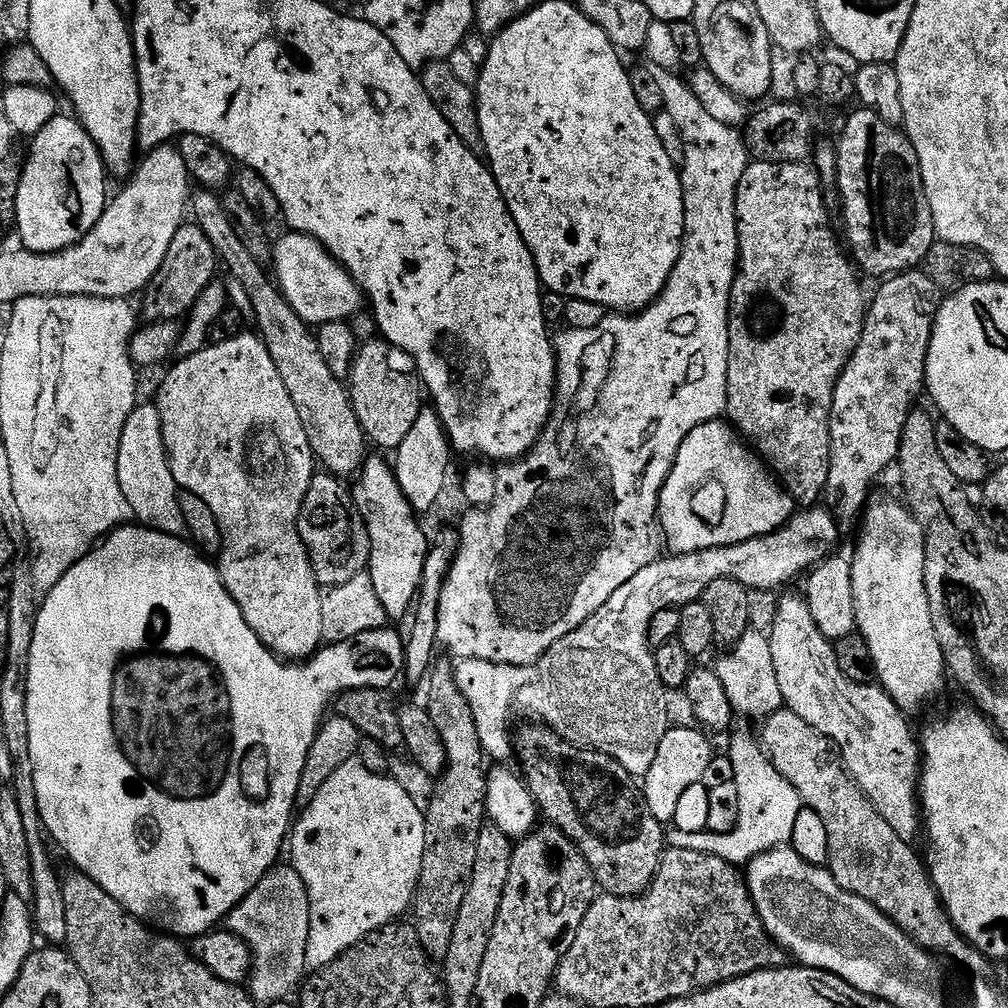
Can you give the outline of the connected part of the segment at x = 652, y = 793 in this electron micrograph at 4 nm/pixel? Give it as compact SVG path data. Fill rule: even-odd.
M669 727L668 733L658 746L658 754L654 754L654 763L642 777L642 795L650 814L658 818L665 826L672 824L672 819L678 807L678 798L689 786L701 783L705 779L708 767L712 764L712 744L703 736L705 733L699 727L676 728Z

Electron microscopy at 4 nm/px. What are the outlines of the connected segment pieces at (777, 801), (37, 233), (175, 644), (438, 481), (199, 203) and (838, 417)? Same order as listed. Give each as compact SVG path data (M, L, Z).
M748 732L736 733L730 742L730 764L734 782L724 782L710 789L710 819L707 832L687 833L676 827L665 831L665 845L672 849L713 854L737 866L747 865L754 857L771 849L787 847L792 840L795 819L803 800L794 786L780 774L760 742Z
M58 114L36 136L31 137L32 149L26 152L22 182L18 186L15 231L20 231L20 240L30 252L64 252L70 246L79 244L85 234L94 230L98 218L102 218L108 206L110 191L104 181L106 169L100 151L90 134L71 115Z
M129 522L129 523L127 523L127 524L125 524L125 525L123 525L123 526L121 526L121 527L119 527L119 528L116 528L116 529L115 529L115 530L114 530L114 531L112 531L112 532L110 532L110 533L108 533L108 535L107 535L107 536L105 536L105 537L103 537L103 539L101 539L101 540L100 540L100 541L99 541L99 543L97 543L97 544L96 544L96 545L95 545L95 547L93 547L93 548L92 548L92 549L91 549L91 550L90 550L90 551L88 551L88 553L87 553L87 554L86 554L86 555L85 555L85 556L84 556L84 557L83 557L83 558L82 558L82 559L80 559L80 561L78 561L78 562L77 562L77 563L76 563L76 564L75 564L75 565L74 565L74 567L73 567L73 568L72 568L72 569L71 569L71 570L70 570L70 571L69 571L69 572L67 572L67 573L66 573L66 574L65 574L65 575L64 575L64 577L62 577L62 579L61 579L61 580L60 580L60 581L59 581L59 582L58 582L58 586L54 586L54 587L53 587L53 588L51 588L51 590L50 590L50 591L49 591L49 592L47 592L47 594L46 594L46 595L45 595L45 596L44 596L44 597L43 597L43 600L42 600L42 603L41 603L41 604L40 604L40 605L39 605L39 611L38 611L38 612L37 612L37 613L36 613L36 625L35 625L35 626L34 626L34 634L33 634L33 645L32 645L32 646L31 646L31 647L30 647L30 660L29 660L29 680L28 680L28 697L27 697L27 698L26 698L26 714L28 714L28 715L29 715L29 744L30 744L30 759L31 759L31 761L32 761L32 763L33 763L33 766L34 766L34 788L35 788L35 790L36 790L36 791L37 791L37 798L38 798L38 810L39 810L39 811L40 811L40 821L41 821L41 822L42 822L42 823L43 823L43 824L44 824L44 831L45 831L45 833L47 833L47 835L48 835L48 836L49 836L49 837L51 837L51 839L52 839L52 836L53 836L53 838L54 838L54 839L56 839L56 844L57 844L57 846L58 846L58 847L60 847L60 848L61 848L61 850L62 850L62 851L64 851L64 852L65 852L65 854L66 854L66 855L68 855L68 856L69 856L69 858L70 858L70 859L72 859L72 865L71 865L71 867L72 867L72 868L73 868L73 869L76 869L76 870L79 870L79 871L81 871L81 872L84 872L84 873L86 873L86 874L87 874L87 875L88 875L88 876L89 876L89 877L90 877L90 878L91 878L91 880L93 880L93 881L94 881L94 882L98 882L98 886L102 886L102 890L106 890L106 894L110 894L110 898L114 898L114 902L118 902L118 903L119 903L119 904L121 904L121 905L122 905L122 907L123 907L123 908L124 908L124 909L125 909L125 910L127 910L127 911L128 911L128 913L130 913L130 915L131 915L131 916L135 916L135 917L136 917L136 919L138 919L138 920L143 920L143 921L144 921L144 923L145 923L145 924L147 924L147 925L149 925L149 926L151 926L151 927L152 927L152 928L153 928L153 929L156 929L156 930L159 930L159 931L161 931L161 932L163 932L163 933L165 933L165 934L167 934L167 935L169 935L169 936L174 936L174 937L177 937L177 938L185 938L185 937L184 937L184 936L188 936L188 937L187 937L187 938L195 938L195 937L198 937L198 936L204 936L204 935L205 935L205 934L206 934L206 933L208 933L208 932L211 932L211 931L213 931L213 929L215 929L215 928L216 928L216 927L217 927L217 925L219 925L219 924L216 924L216 923L218 923L218 922L219 922L219 920L220 920L220 923L221 923L221 922L224 922L224 921L227 921L227 919L228 919L228 915L230 915L230 913L231 913L231 912L232 912L232 911L234 911L234 910L235 910L235 909L236 909L236 908L237 908L237 906L238 906L238 905L240 905L240 903L241 903L241 902L242 902L242 898L246 898L246 894L250 894L250 890L254 890L254 886L258 886L258 882L259 882L259 881L260 881L260 880L261 880L261 879L262 879L262 878L263 878L263 877L264 877L264 876L265 876L265 874L266 874L266 873L267 873L267 872L268 872L268 871L270 871L270 870L271 870L271 868L275 868L275 867L277 867L277 864L278 864L278 861L279 861L279 860L276 860L276 859L278 859L278 858L279 858L279 856L280 856L280 847L282 847L282 846L283 846L283 844L284 844L284 847L285 847L285 844L286 844L286 841L287 841L287 840L288 840L288 839L289 839L289 836L290 836L290 829L291 829L291 828L292 828L292 827L293 827L293 824L294 824L294 815L293 815L293 816L292 816L292 808L293 808L293 809L295 809L295 808L296 808L296 807L297 807L297 802L296 802L296 795L297 795L297 794L298 794L298 782L302 782L302 770L303 770L303 769L304 769L304 767L305 767L305 766L306 766L306 754L310 754L310 746L314 746L314 738L315 738L315 737L316 737L316 731L317 731L317 730L318 730L318 729L320 729L320 726L321 726L321 723L322 723L322 721L323 721L323 720L324 720L324 719L325 719L325 716L326 716L326 713L327 713L327 712L328 712L328 711L329 711L329 708L330 708L330 705L331 705L331 704L332 704L332 703L333 703L333 701L335 701L335 699L336 699L336 697L337 697L337 696L339 696L339 695L340 695L340 693L342 693L342 692L349 692L349 691L350 691L350 690L354 690L354 689L355 689L355 688L378 688L378 689L381 689L381 690L388 690L388 687L390 687L390 686L391 686L391 684L392 684L392 683L394 683L394 682L395 682L395 680L396 680L396 679L398 679L398 678L399 678L399 679L401 679L401 676L402 676L402 673L403 673L403 670L404 670L404 649L405 649L405 647L406 647L406 640L405 640L405 637L404 637L404 636L403 636L403 635L401 635L401 633L400 633L400 636L399 636L399 634L398 634L398 633L396 633L396 632L395 632L395 630L394 630L394 629L392 629L392 626L385 626L385 627L382 627L382 628L378 628L378 629L372 629L372 630L366 630L366 632L365 632L365 633L362 633L362 634L358 634L358 636L357 636L357 637L352 637L352 638L350 638L350 639L349 639L349 640L348 640L348 641L342 641L342 642L340 642L340 643L329 643L329 644L328 644L328 645L327 645L327 646L324 646L324 647L321 647L321 648L320 648L320 649L319 649L319 650L317 650L317 652L315 652L315 653L314 653L314 655L313 655L313 656L309 656L309 657L308 657L308 659L307 659L307 660L305 660L305 661L303 661L303 662L285 662L285 661L284 661L284 660L283 660L283 659L281 659L281 657L279 657L279 656L276 656L276 655L274 655L274 653L273 653L273 652L271 652L271 650L269 650L269 648L268 648L268 647L267 647L267 646L266 646L266 645L265 645L265 644L263 644L263 642L262 642L262 641L260 641L260 639L259 639L259 638L258 638L258 634L254 634L254 630L250 630L250 622L246 622L246 618L242 618L242 610L241 610L241 609L240 609L240 607L239 607L239 606L238 606L238 602L234 602L234 598L230 598L230 594L229 594L229 593L228 593L228 591L227 591L227 590L226 590L226 586L225 586L225 585L224 585L224 583L223 583L223 582L222 582L222 578L221 578L221 577L220 577L220 569L219 569L219 567L217 567L217 565L216 565L216 564L215 564L215 563L213 563L213 561L212 561L212 564L211 564L211 562L210 562L210 561L208 561L208 560L207 560L207 559L208 559L208 560L211 560L211 559L209 559L209 557L208 557L208 556L207 556L207 555L205 555L205 553L204 553L204 552L203 552L203 551L201 551L201 549L200 549L200 548L199 548L199 547L197 547L197 545L196 545L196 544L195 544L195 543L192 543L192 542L189 542L189 541L188 541L188 540L187 540L187 539L184 539L184 538L181 538L181 537L179 537L179 536L171 536L171 535L170 535L170 534L166 534L166 533L165 533L165 532L159 532L159 531L158 531L158 530L154 530L154 529L153 529L153 528L145 528L145 527L143 527L143 526L141 526L141 525L140 525L140 524L139 524L139 523L136 523L136 522Z
M421 407L418 419L414 422L414 430L406 434L405 440L395 449L394 456L396 456L396 460L394 459L396 477L398 486L402 486L402 494L406 494L410 506L417 514L430 511L444 492L444 483L448 480L448 467L454 459L448 435L435 408Z
M193 191L190 196L190 212L196 215L193 216L195 224L204 231L206 238L210 238L219 263L228 267L227 275L237 279L246 290L254 306L255 329L264 341L266 350L270 350L270 358L274 358L274 366L278 374L282 374L282 382L294 401L294 407L298 409L298 418L302 418L302 430L306 430L313 457L319 463L320 460L324 463L325 473L337 478L355 477L369 455L370 444L354 414L352 398L345 381L334 378L322 359L315 331L306 321L298 318L298 314L294 314L265 265L250 258L238 234L234 234L232 223L224 210L223 199L215 191Z
M913 270L911 272L902 272L898 276L889 276L883 281L884 284L876 292L876 297L871 297L870 303L866 308L864 317L864 329L860 335L858 346L854 350L854 354L850 358L850 362L842 370L842 374L836 383L834 390L834 398L832 399L832 413L830 414L830 474L826 478L826 486L824 487L823 503L826 505L829 512L837 521L852 520L861 515L867 509L870 503L868 491L872 488L872 483L887 470L888 467L897 463L900 455L900 443L902 442L902 430L906 426L906 418L914 410L916 399L919 398L920 392L925 391L926 381L924 379L924 363L928 357L928 347L930 346L930 338L932 337L932 322L936 319L936 312L939 310L942 303L941 289L937 288L935 282L928 277L927 271Z

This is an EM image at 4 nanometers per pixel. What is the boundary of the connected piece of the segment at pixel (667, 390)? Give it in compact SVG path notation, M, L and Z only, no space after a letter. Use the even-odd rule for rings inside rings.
M647 65L650 70L650 75L660 83L662 89L662 102L665 109L671 117L674 118L675 125L678 126L678 131L682 136L682 142L685 144L685 162L680 168L680 181L682 182L682 243L680 245L680 260L674 266L674 270L670 274L670 278L666 282L666 286L660 292L660 299L653 300L647 308L637 311L635 314L608 314L605 315L602 322L598 322L598 326L590 326L590 330L578 330L577 328L565 327L564 332L555 333L554 347L556 349L556 398L552 414L548 418L547 424L544 425L540 432L539 438L527 454L521 456L519 460L513 460L505 463L504 468L496 472L497 478L497 496L494 498L491 505L487 508L479 510L468 510L464 516L464 521L458 524L460 533L460 549L456 551L456 561L452 563L450 574L444 583L444 589L440 595L440 605L438 606L438 644L441 649L444 648L449 657L456 660L485 660L486 662L494 662L495 664L509 664L510 666L526 666L527 664L535 664L546 654L546 650L550 650L550 646L554 646L554 642L558 642L562 638L566 638L566 634L570 634L574 630L578 630L578 626L582 626L582 622L586 622L586 618L590 618L598 610L602 610L602 606L606 606L606 602L610 602L610 594L614 594L614 590L619 590L621 586L626 586L626 582L630 582L630 578L634 578L634 574L638 574L638 570L642 570L646 566L650 566L662 556L662 533L660 531L660 522L658 513L660 510L660 491L666 482L666 478L670 474L670 470L676 465L676 455L682 446L682 442L686 442L686 438L690 434L690 430L694 430L698 426L702 426L711 420L719 420L727 413L728 410L728 363L730 362L730 330L728 329L728 311L730 310L730 290L734 286L734 278L738 261L740 259L740 243L738 242L738 230L736 229L736 195L738 194L738 182L742 178L742 174L747 170L750 163L748 148L744 144L744 137L739 131L730 126L726 126L722 122L717 122L712 115L706 110L706 106L702 106L702 102L698 102L696 92L691 88L687 79L676 72L670 70L662 70L662 66Z

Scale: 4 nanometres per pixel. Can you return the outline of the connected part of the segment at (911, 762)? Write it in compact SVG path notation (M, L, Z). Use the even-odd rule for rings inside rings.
M803 595L800 596L784 596L776 604L776 617L772 620L772 632L768 636L770 642L770 654L774 658L774 670L778 674L778 690L782 690L782 698L784 699L784 707L789 708L794 714L798 714L798 718L802 718L802 722L806 722L810 726L814 726L814 730L818 730L836 745L840 759L844 762L844 767L848 769L852 775L853 782L864 791L866 798L874 806L874 810L878 810L878 814L882 814L882 818L886 818L886 823L894 830L894 834L898 834L898 838L909 842L915 841L916 835L922 832L922 809L920 807L920 798L918 789L920 786L920 769L922 767L922 748L912 737L912 728L908 725L909 717L901 712L900 708L883 688L876 684L859 684L858 682L850 682L850 678L846 678L846 674L842 674L842 670L838 670L838 662L836 661L836 649L833 641L827 640L822 634L822 630L818 630L818 625L814 623L814 614L810 614L810 606L807 599Z

